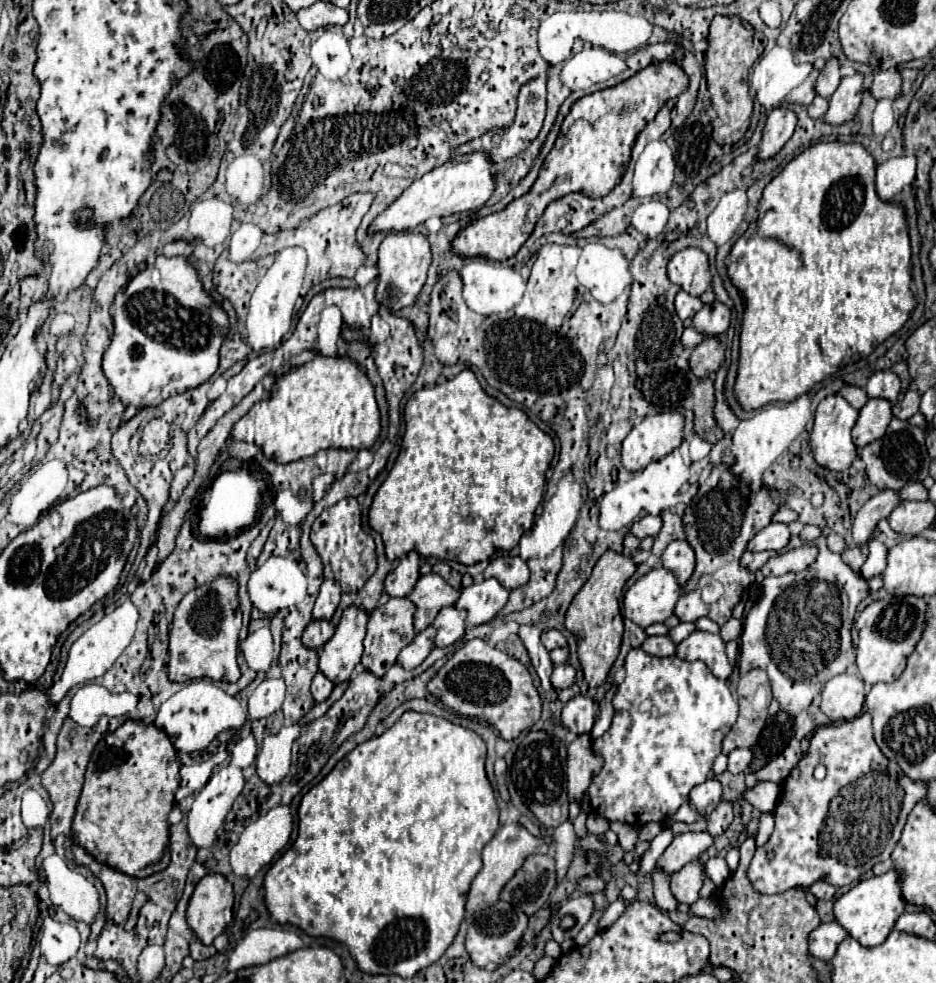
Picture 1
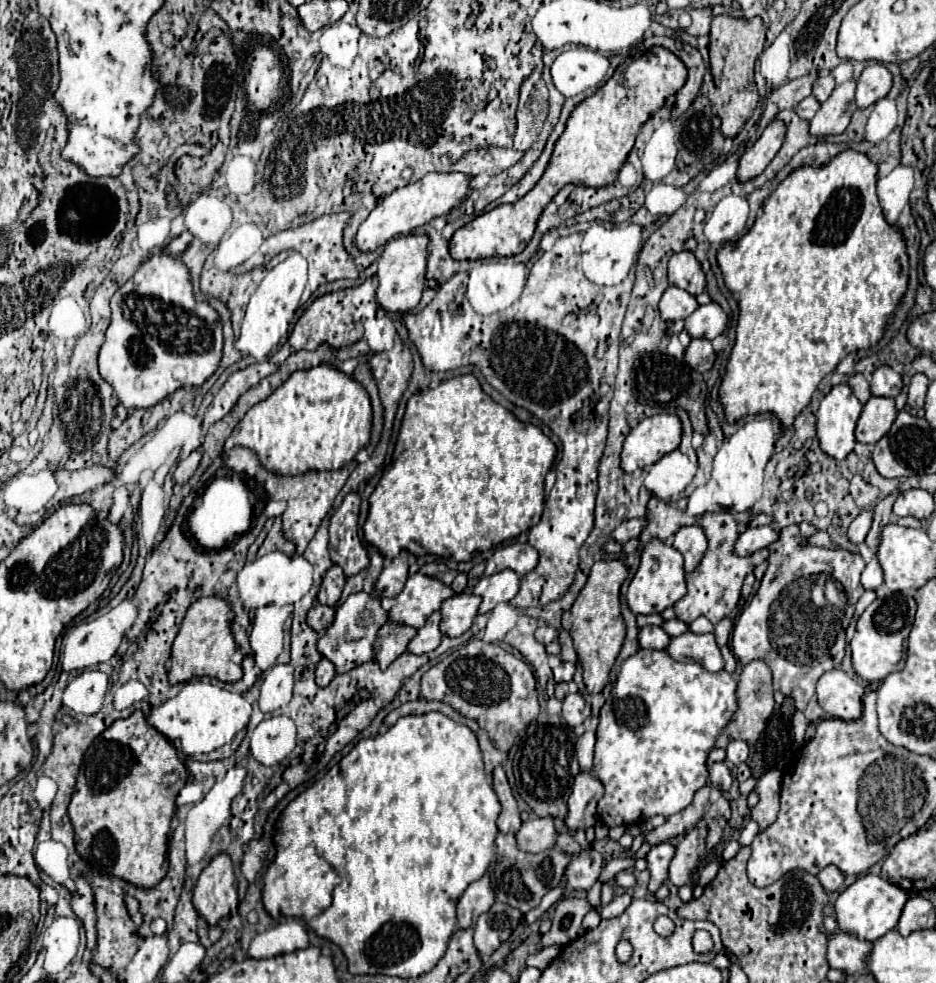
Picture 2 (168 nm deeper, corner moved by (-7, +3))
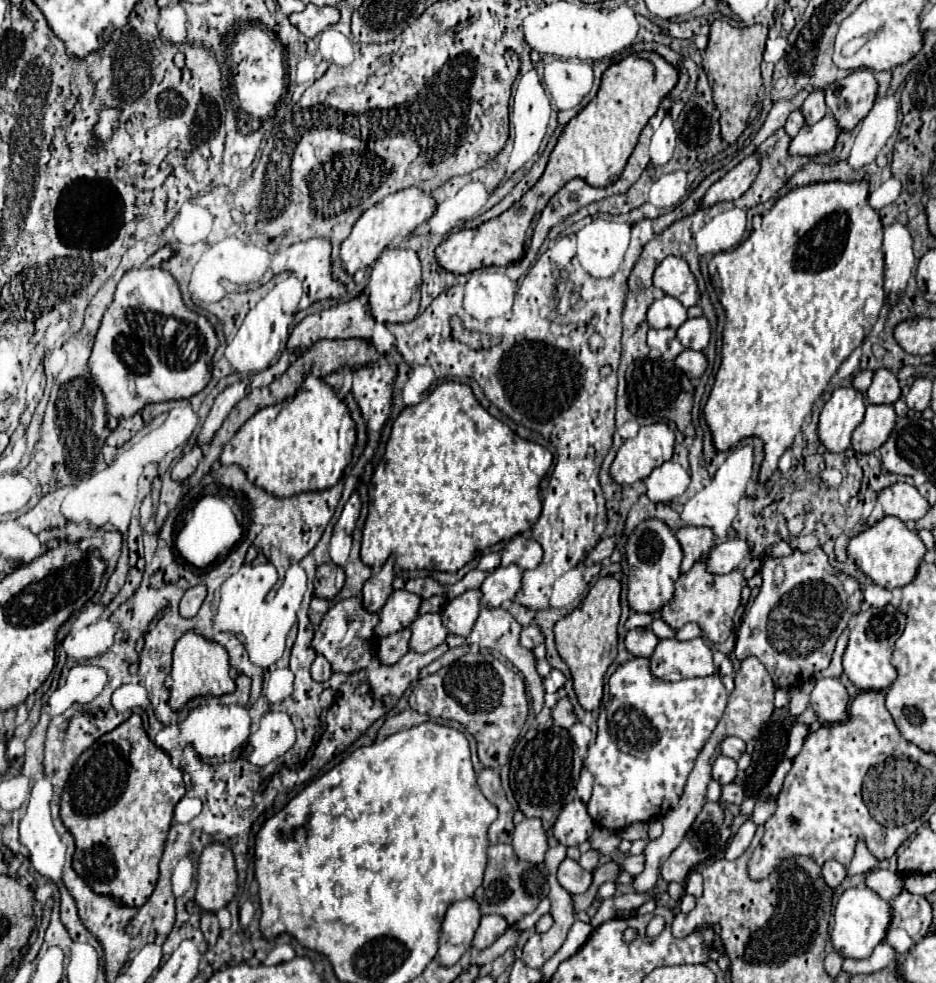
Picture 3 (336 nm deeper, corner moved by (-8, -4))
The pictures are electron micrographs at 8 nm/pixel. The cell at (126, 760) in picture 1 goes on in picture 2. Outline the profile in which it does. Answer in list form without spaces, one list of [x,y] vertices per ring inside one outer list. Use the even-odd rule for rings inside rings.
[[[134,711],[128,719],[118,719],[104,733],[100,733],[86,751],[84,765],[74,787],[68,807],[76,831],[76,851],[96,869],[138,887],[154,887],[168,873],[166,853],[170,821],[176,811],[176,795],[186,785],[188,771],[180,761],[174,745],[146,723],[142,711]]]

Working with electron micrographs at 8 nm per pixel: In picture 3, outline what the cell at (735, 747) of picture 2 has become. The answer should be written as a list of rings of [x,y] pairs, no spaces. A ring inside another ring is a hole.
[[[727,736],[721,742],[721,752],[723,752],[723,756],[729,756],[729,758],[737,760],[745,752],[745,742],[741,738],[737,738],[737,736]]]

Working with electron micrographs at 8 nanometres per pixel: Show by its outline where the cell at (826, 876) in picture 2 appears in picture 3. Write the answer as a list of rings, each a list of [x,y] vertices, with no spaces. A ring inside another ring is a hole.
[[[827,860],[823,864],[823,878],[827,882],[829,888],[835,888],[841,884],[841,880],[845,878],[845,866],[839,864],[837,860]]]

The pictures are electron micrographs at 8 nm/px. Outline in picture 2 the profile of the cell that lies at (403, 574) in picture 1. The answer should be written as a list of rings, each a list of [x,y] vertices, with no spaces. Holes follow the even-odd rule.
[[[404,549],[396,559],[390,561],[390,565],[384,567],[384,571],[376,581],[378,593],[386,597],[396,597],[404,589],[408,579],[408,559],[410,559],[410,553]]]

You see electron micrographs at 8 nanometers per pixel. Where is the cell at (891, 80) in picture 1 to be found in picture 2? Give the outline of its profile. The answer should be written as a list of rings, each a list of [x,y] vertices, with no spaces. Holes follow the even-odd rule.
[[[870,65],[858,77],[856,105],[860,109],[874,105],[892,89],[892,73],[884,65]]]

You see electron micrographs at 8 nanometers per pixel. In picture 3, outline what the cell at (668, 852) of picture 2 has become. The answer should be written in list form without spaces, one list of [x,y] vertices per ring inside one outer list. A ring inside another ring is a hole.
[[[627,854],[623,860],[621,860],[621,870],[625,870],[625,872],[629,872],[629,874],[639,874],[641,870],[643,870],[643,854],[639,854],[639,856],[631,856],[631,854]]]

